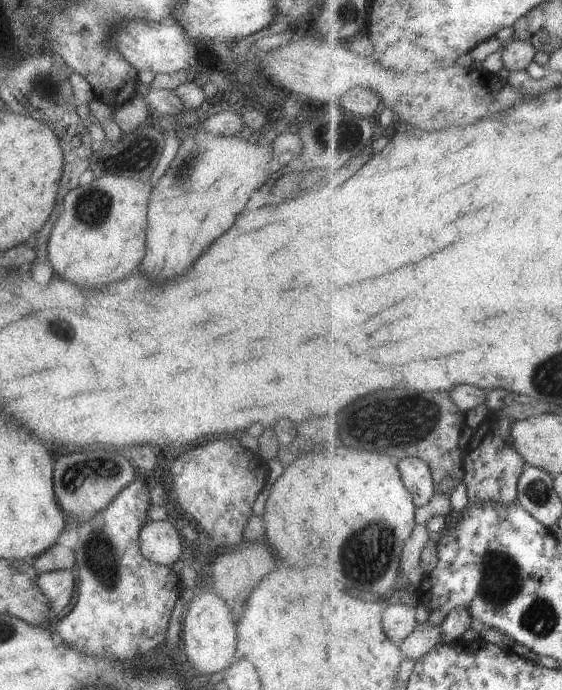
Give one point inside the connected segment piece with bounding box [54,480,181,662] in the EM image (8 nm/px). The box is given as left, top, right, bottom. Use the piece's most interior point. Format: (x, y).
(123, 604)

